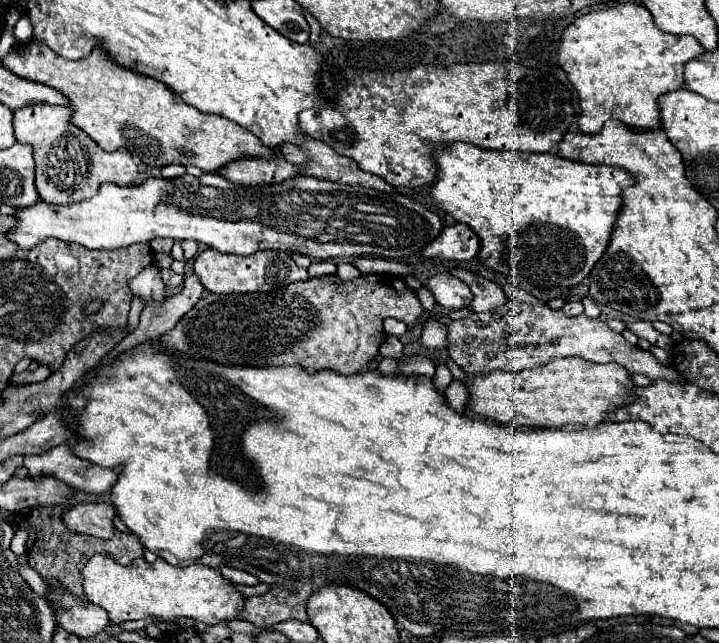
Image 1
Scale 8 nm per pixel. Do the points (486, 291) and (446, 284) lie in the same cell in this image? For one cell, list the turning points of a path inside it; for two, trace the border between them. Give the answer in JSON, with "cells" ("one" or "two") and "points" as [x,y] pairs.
{"cells":"two","points":[[448,272],[466,282],[466,285],[471,288],[473,293],[471,308]]}

